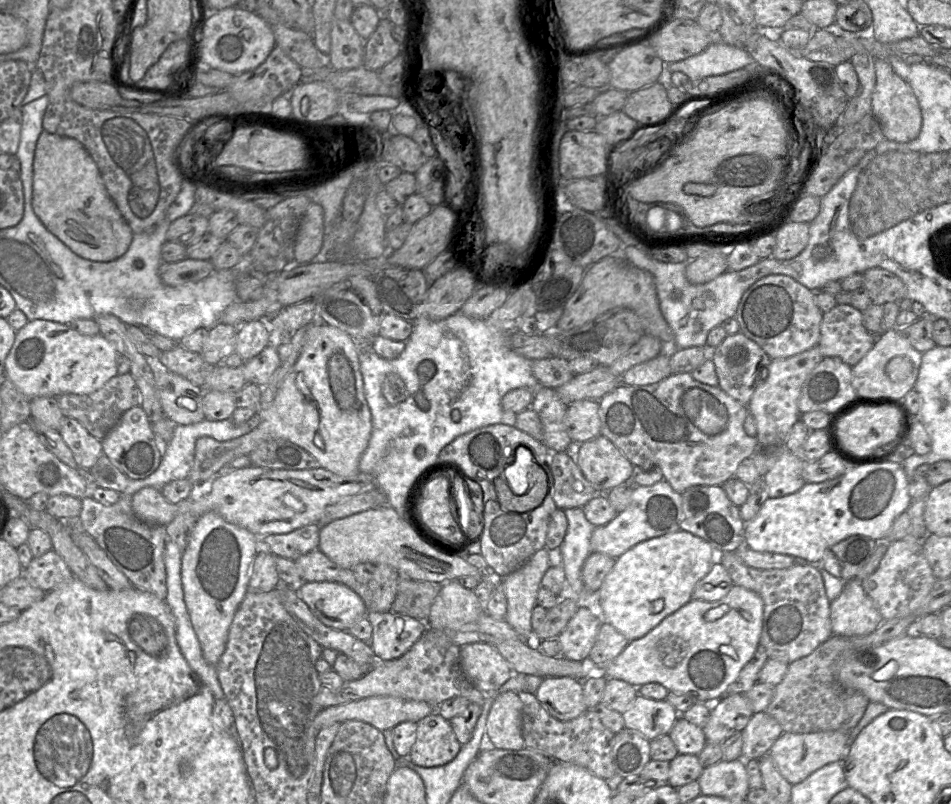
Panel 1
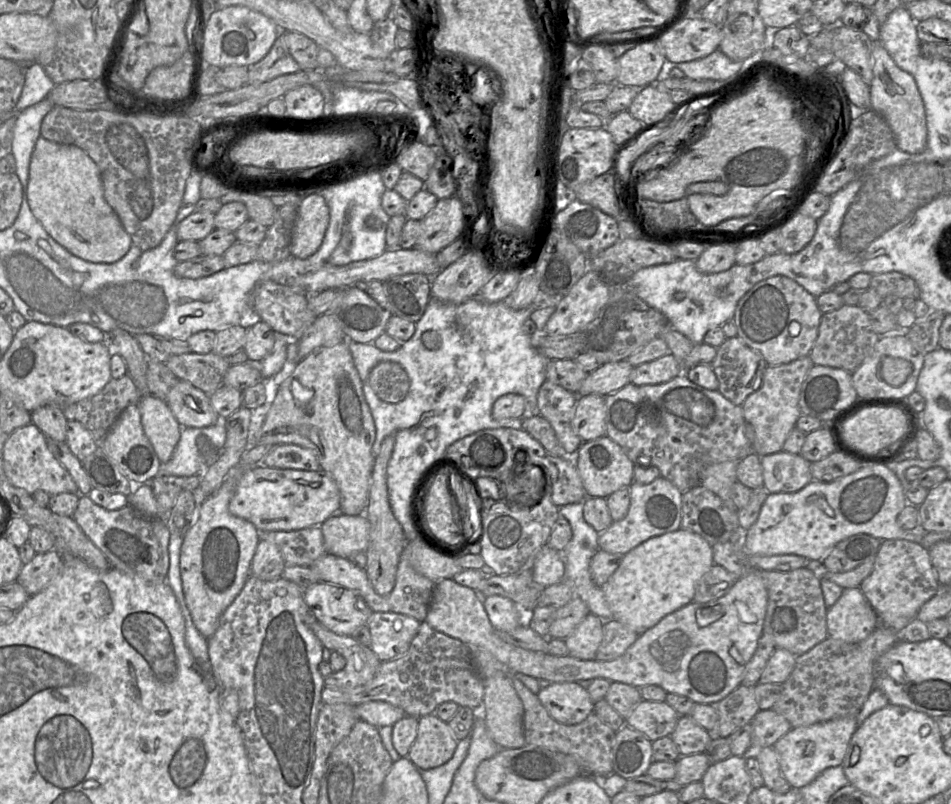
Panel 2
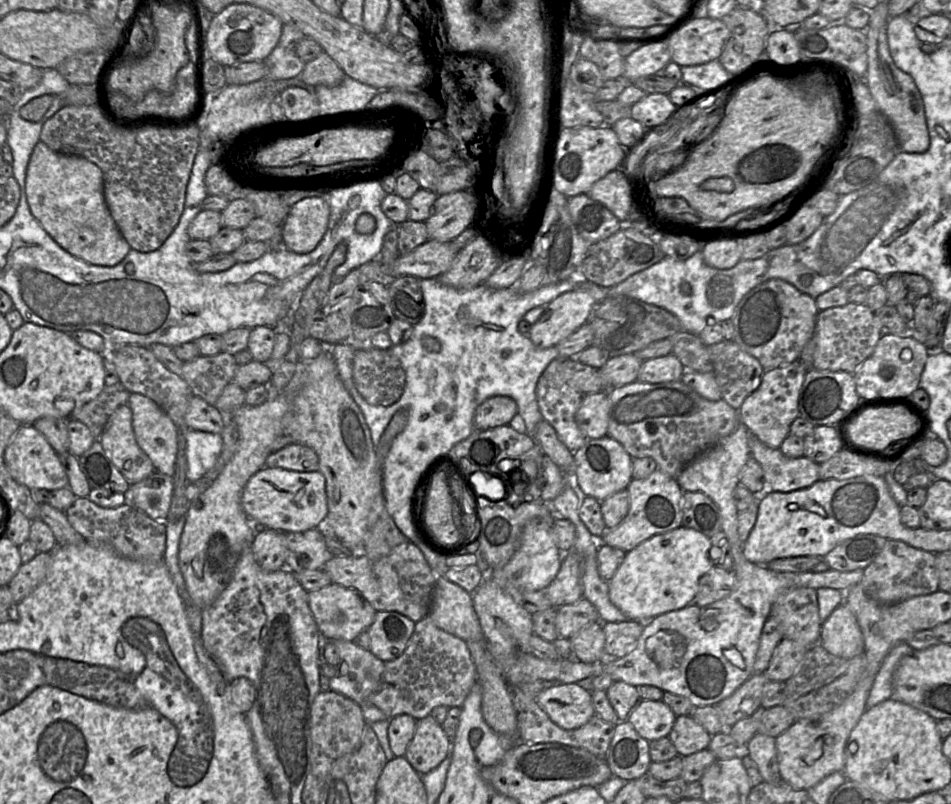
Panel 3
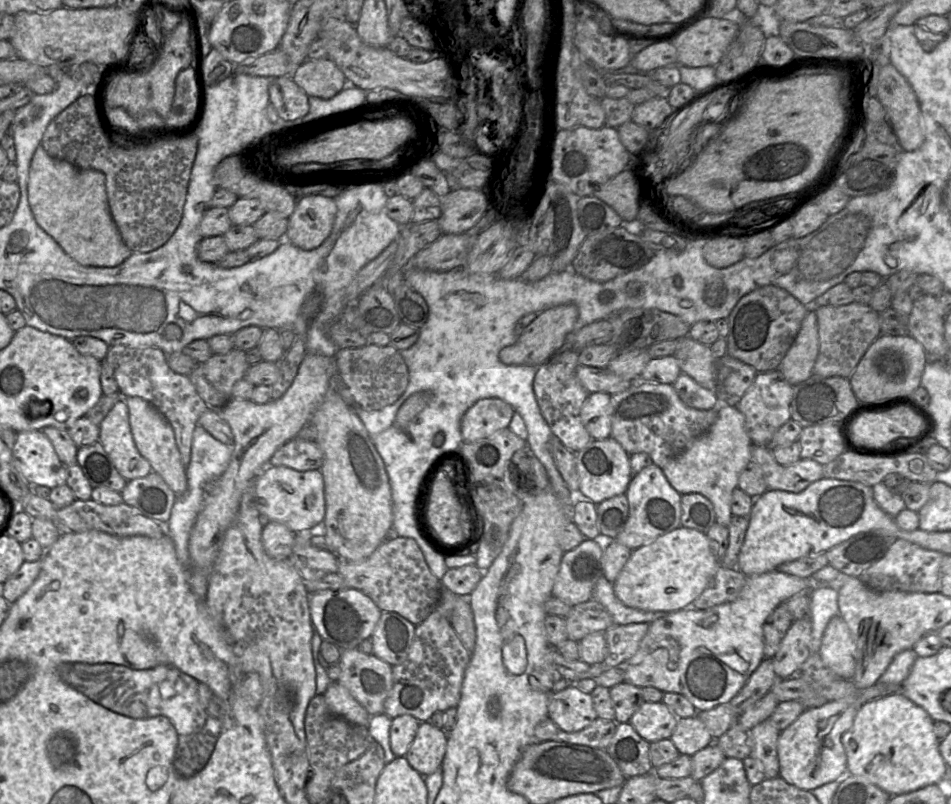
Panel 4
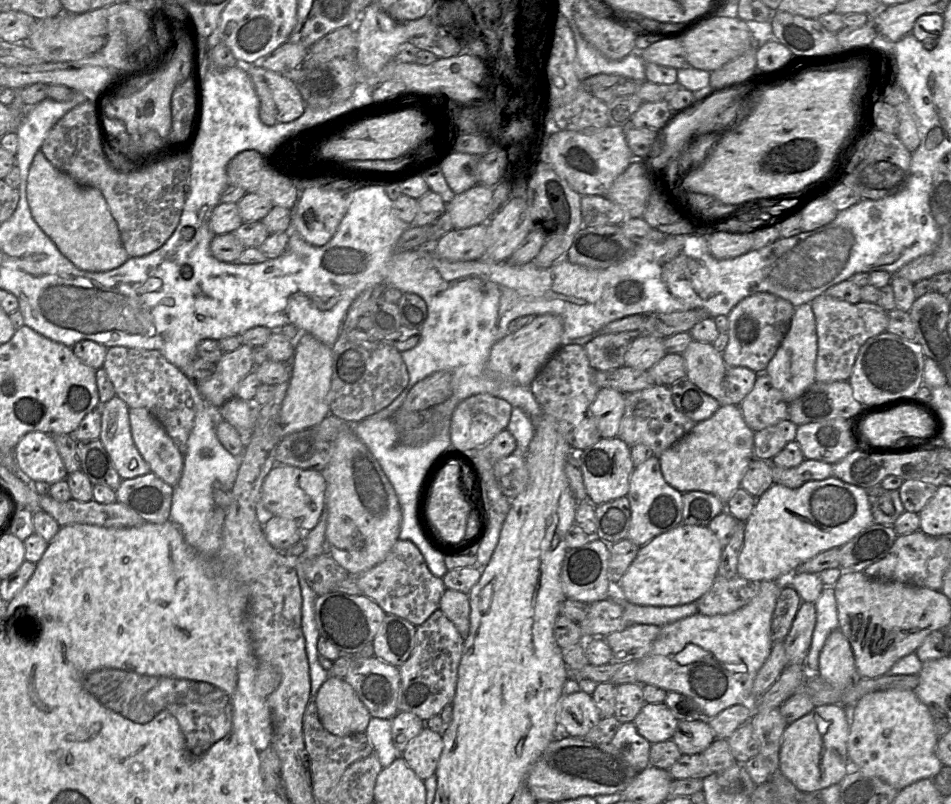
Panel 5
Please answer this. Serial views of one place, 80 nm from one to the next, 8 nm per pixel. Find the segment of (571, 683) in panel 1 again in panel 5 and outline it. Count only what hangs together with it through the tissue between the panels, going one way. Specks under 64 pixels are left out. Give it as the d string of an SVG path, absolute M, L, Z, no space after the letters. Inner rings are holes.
M582 690L562 695L558 703L558 724L563 734L582 738L602 719L591 695Z

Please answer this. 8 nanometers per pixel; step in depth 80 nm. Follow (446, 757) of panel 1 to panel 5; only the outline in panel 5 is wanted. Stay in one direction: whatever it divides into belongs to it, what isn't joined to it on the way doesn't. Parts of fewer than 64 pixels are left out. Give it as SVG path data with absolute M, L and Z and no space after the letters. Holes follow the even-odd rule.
M425 726L420 734L408 743L402 757L415 774L425 781L435 775L442 750L442 734Z

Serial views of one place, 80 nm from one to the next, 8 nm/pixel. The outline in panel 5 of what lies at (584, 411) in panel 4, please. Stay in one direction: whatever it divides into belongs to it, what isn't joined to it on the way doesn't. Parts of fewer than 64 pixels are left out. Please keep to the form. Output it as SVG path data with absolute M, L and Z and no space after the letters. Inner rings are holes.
M602 388L590 406L602 438L618 437L625 411L625 395L611 388Z

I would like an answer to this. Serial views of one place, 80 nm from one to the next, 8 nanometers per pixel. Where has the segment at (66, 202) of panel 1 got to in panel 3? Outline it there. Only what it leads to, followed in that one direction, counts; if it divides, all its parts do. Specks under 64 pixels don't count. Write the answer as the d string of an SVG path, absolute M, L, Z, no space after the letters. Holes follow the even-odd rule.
M41 140L35 145L26 174L26 195L31 213L44 230L68 253L89 264L112 267L120 263L131 247L120 233L104 200L101 169L89 160L50 149Z

